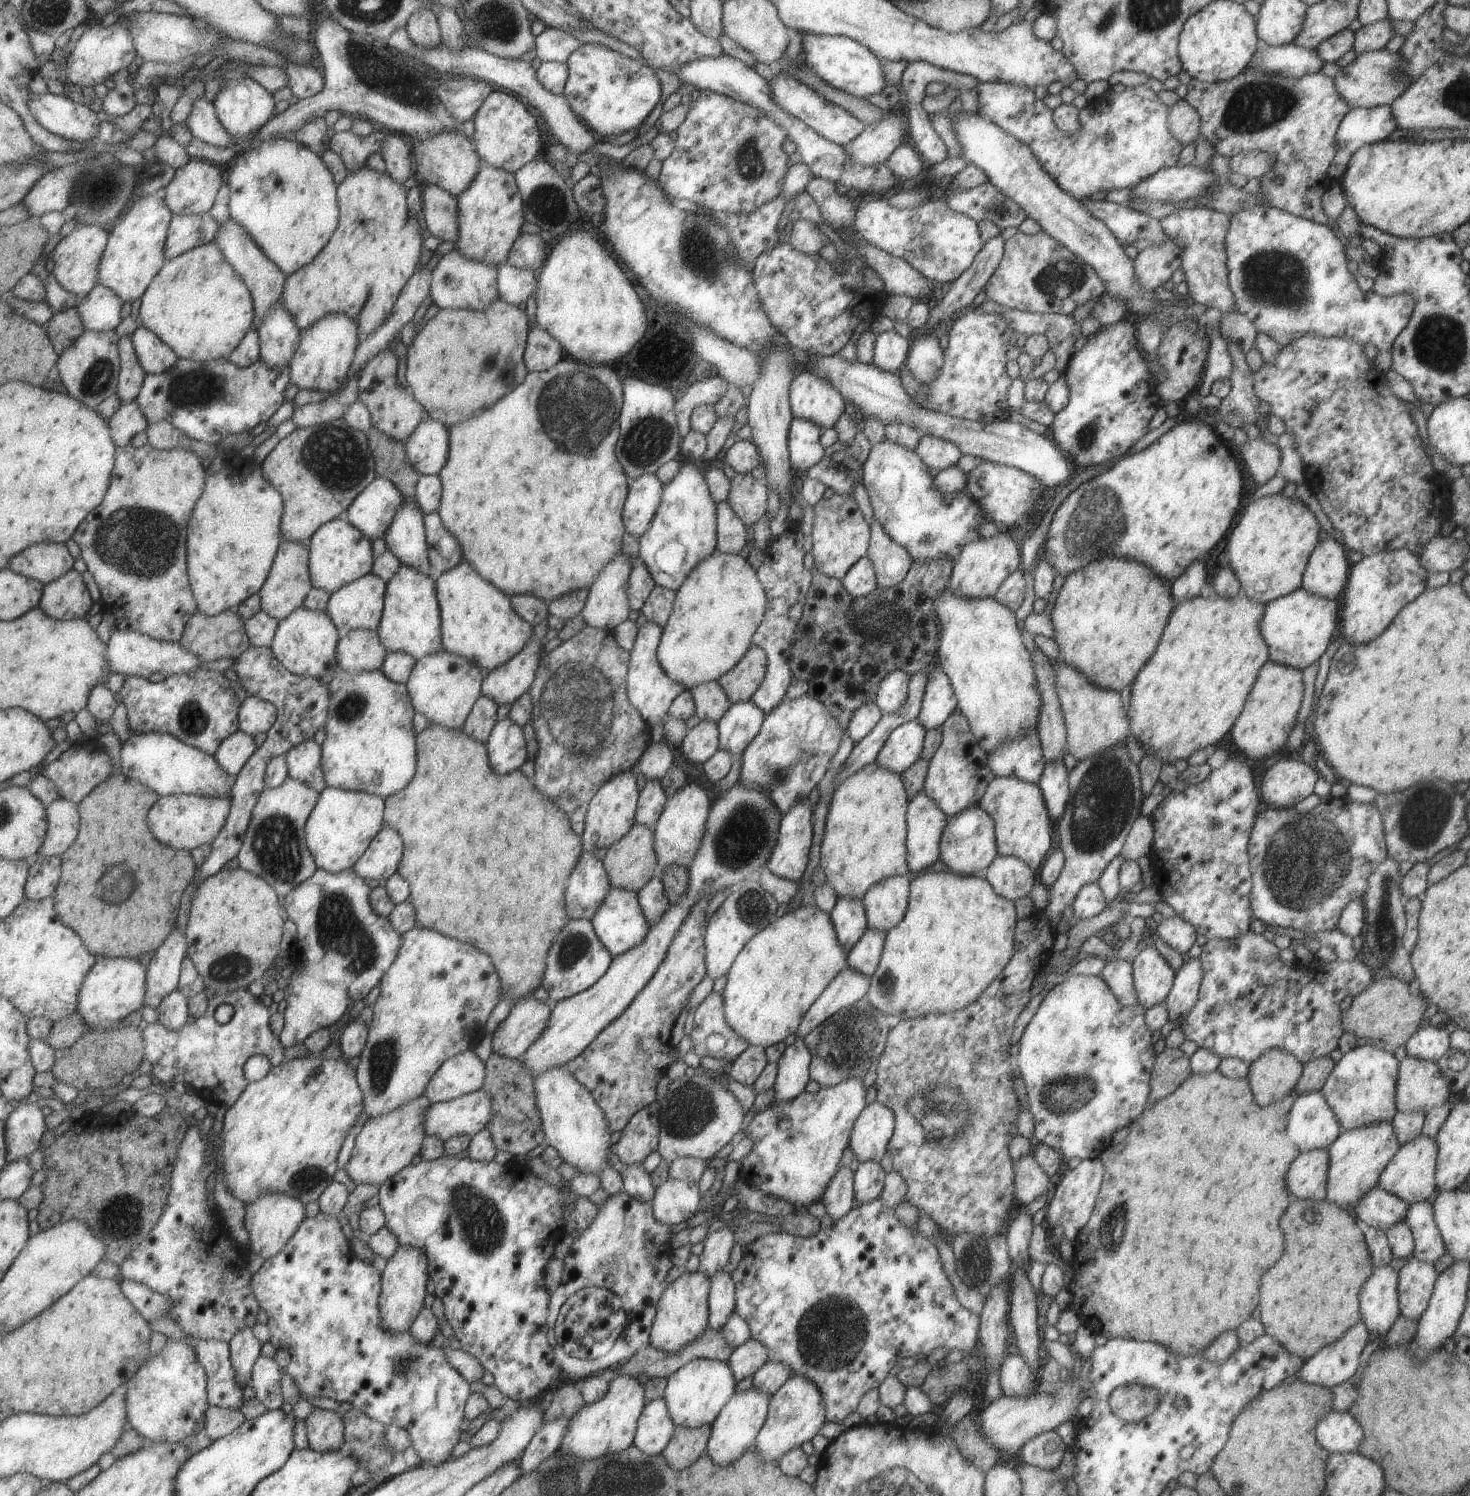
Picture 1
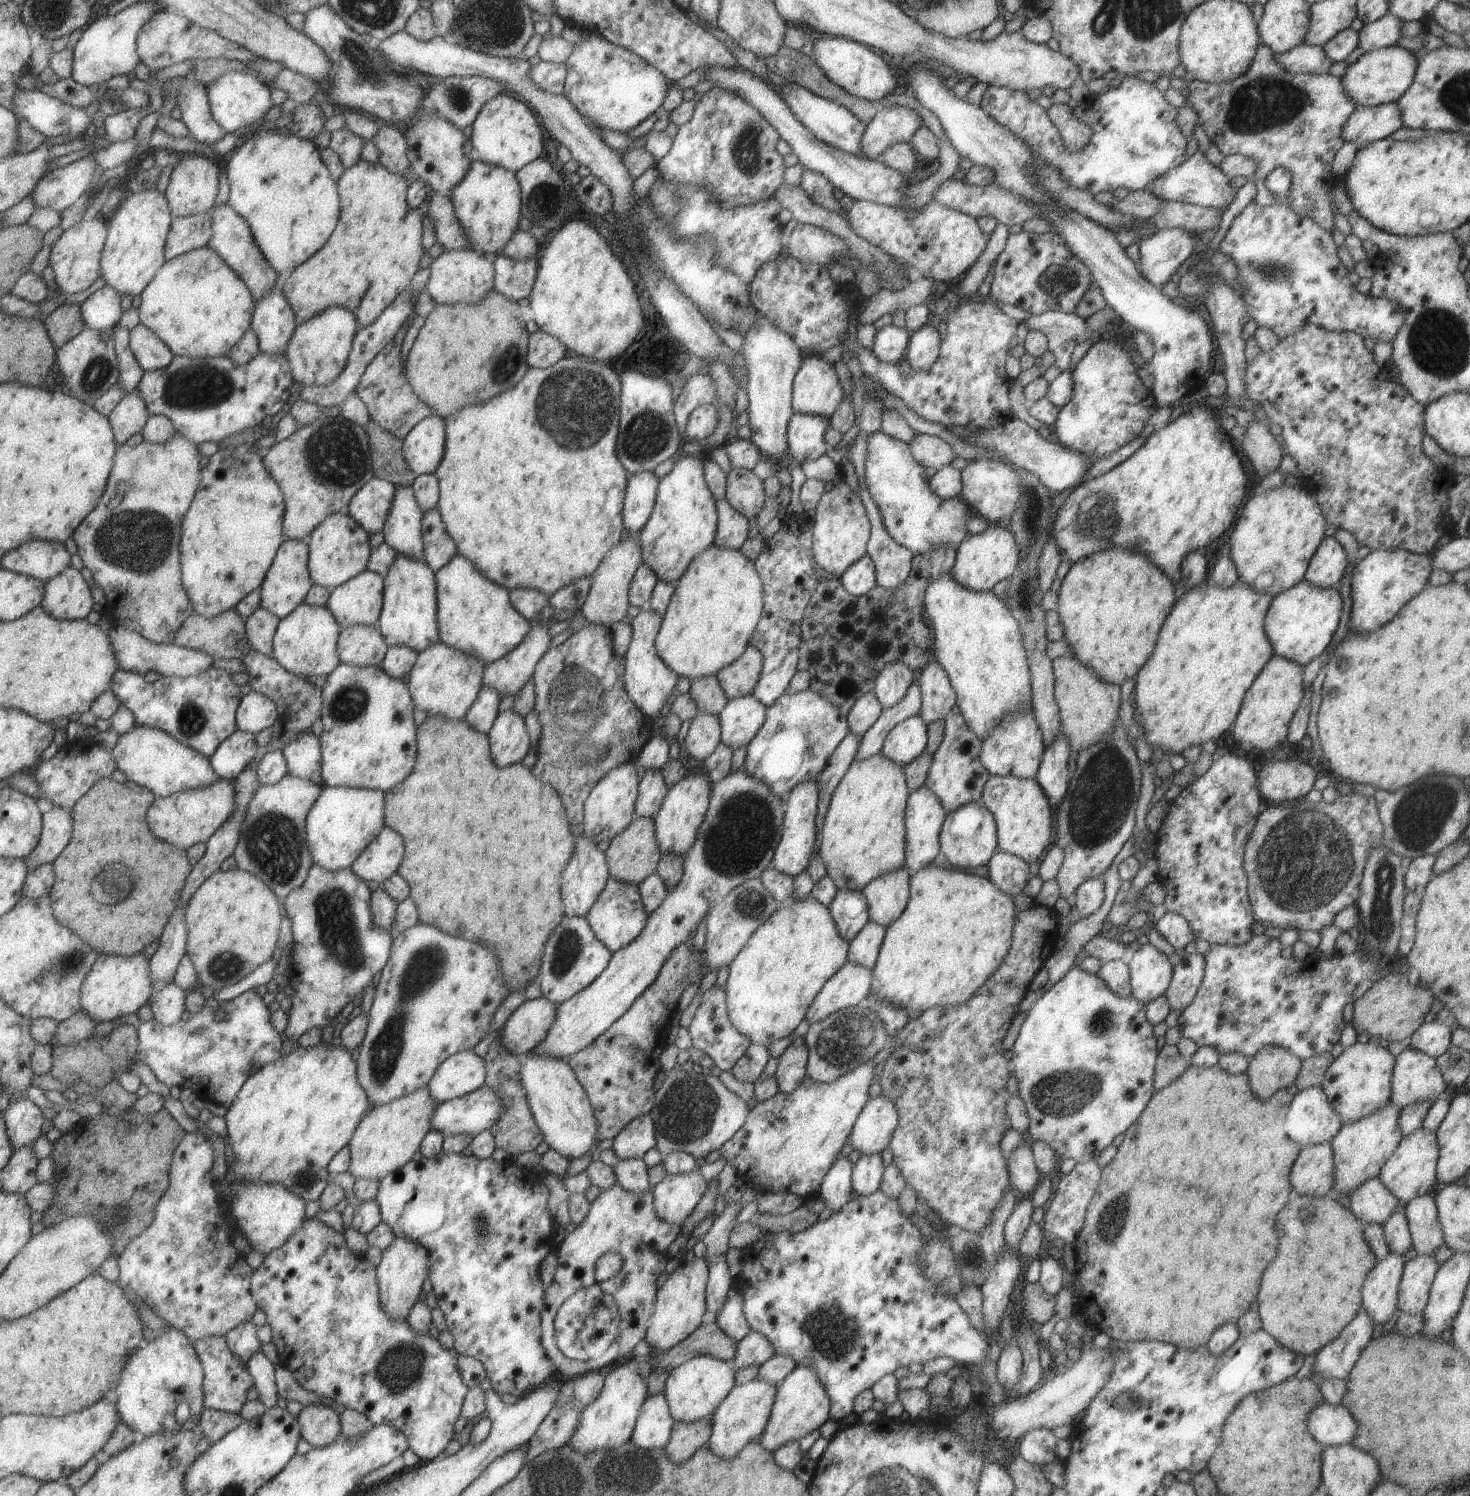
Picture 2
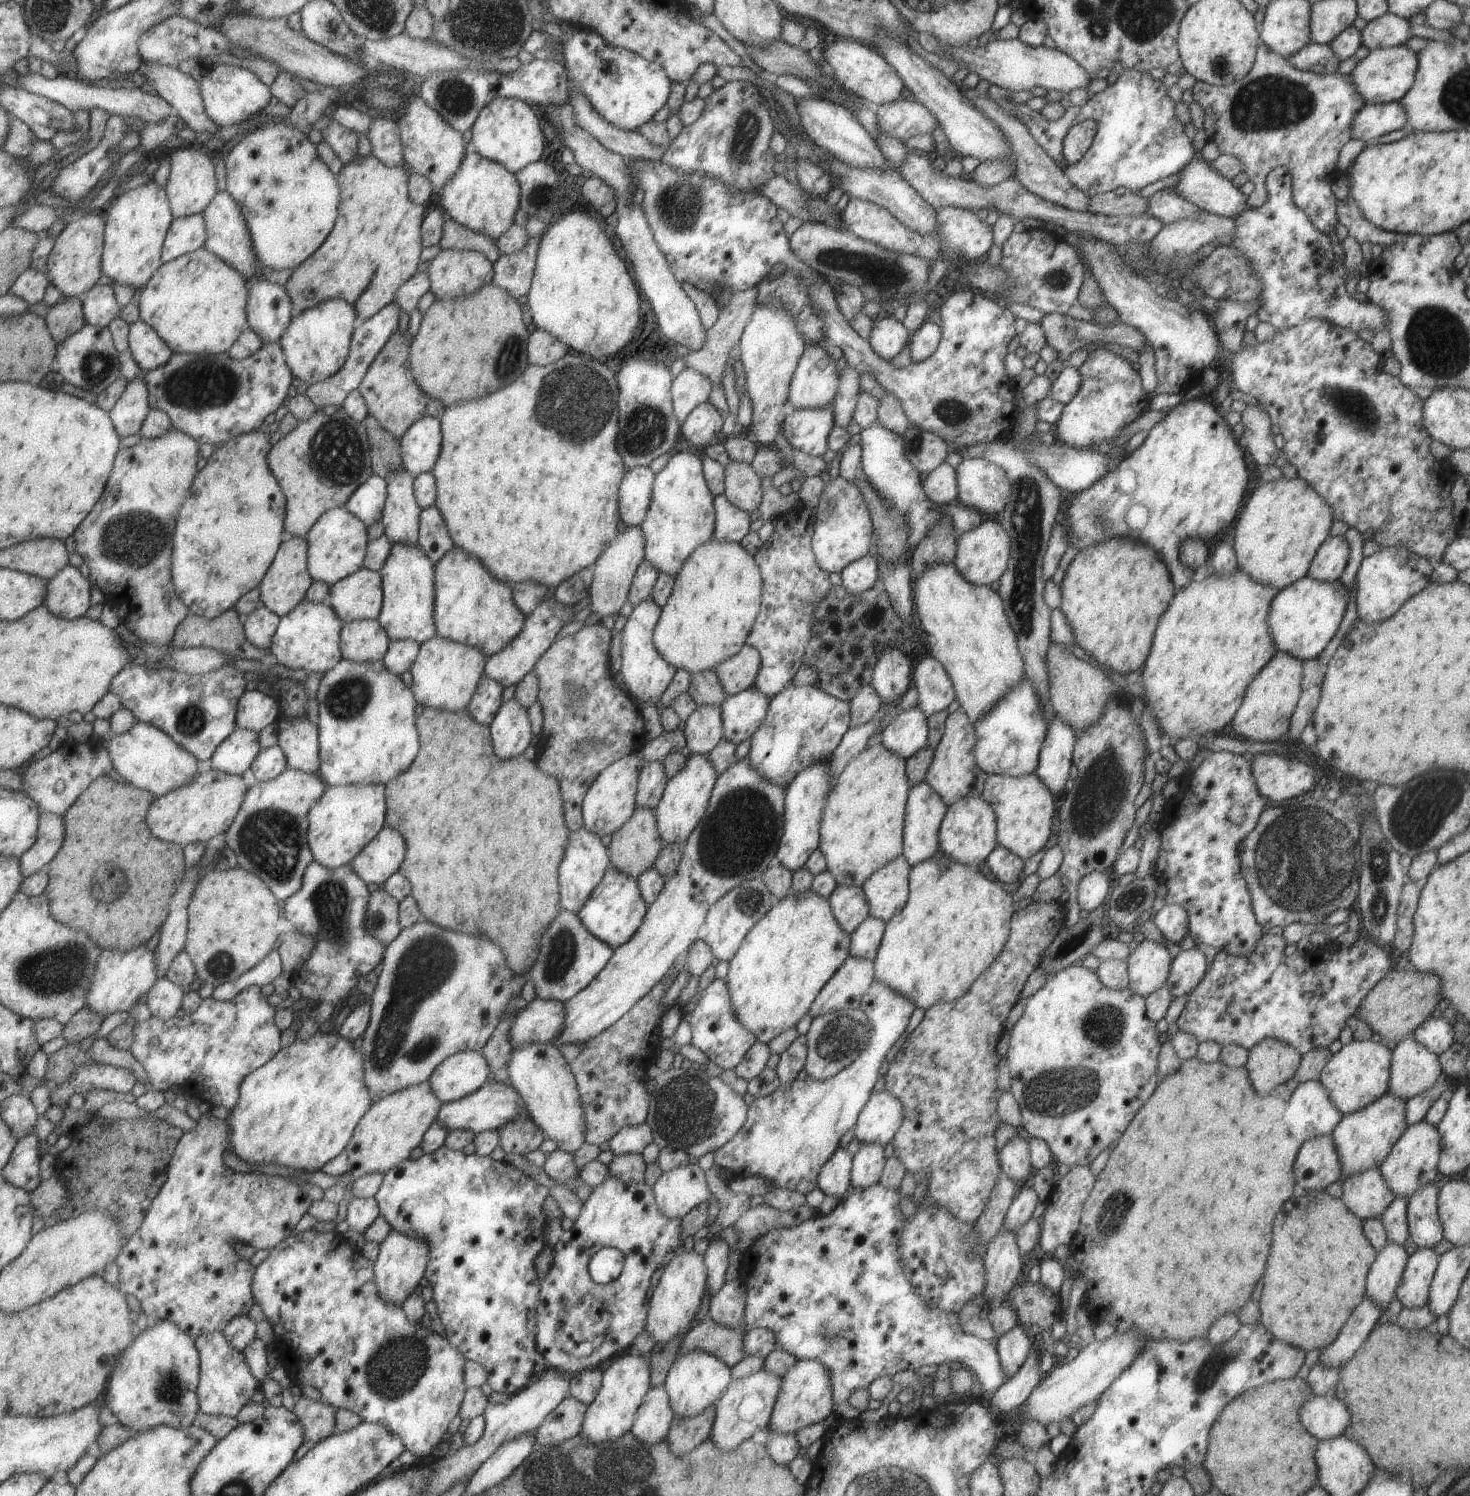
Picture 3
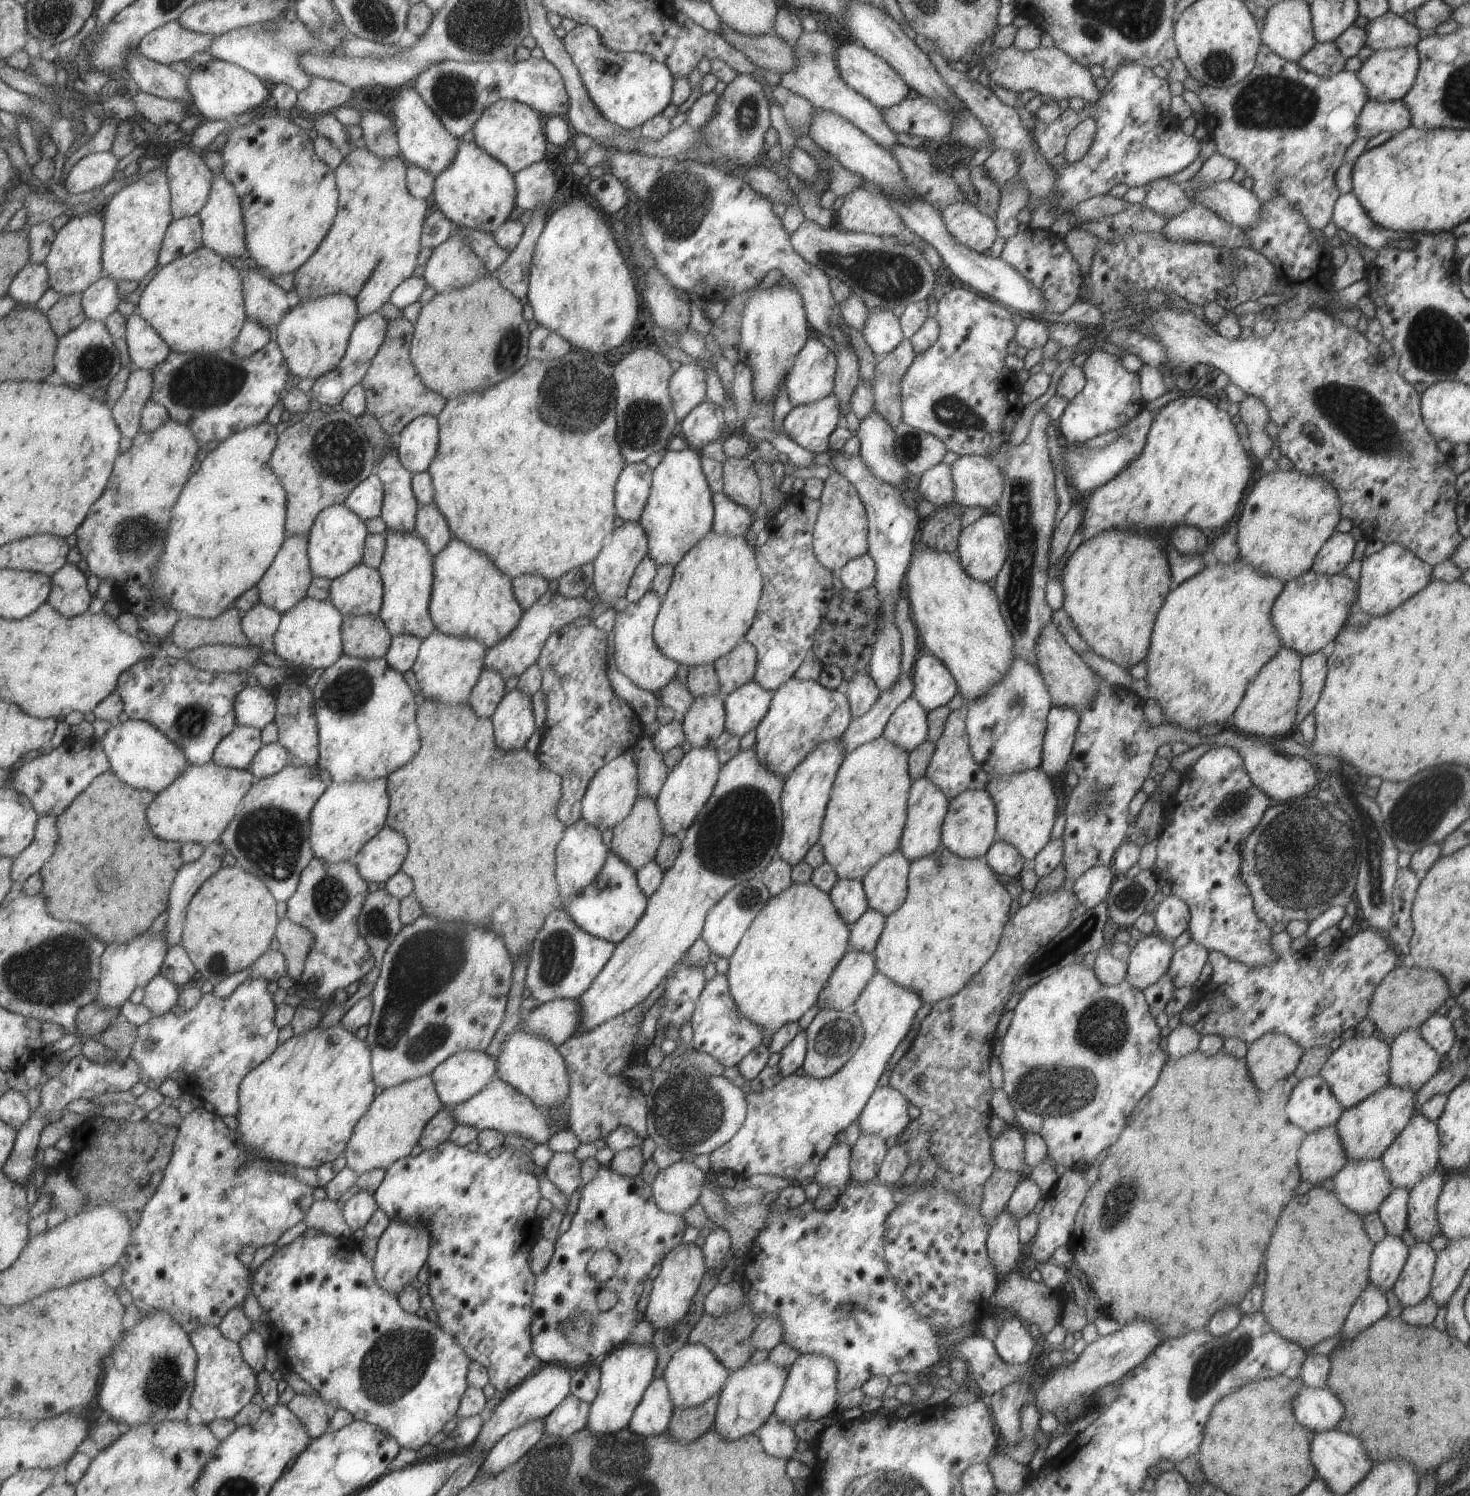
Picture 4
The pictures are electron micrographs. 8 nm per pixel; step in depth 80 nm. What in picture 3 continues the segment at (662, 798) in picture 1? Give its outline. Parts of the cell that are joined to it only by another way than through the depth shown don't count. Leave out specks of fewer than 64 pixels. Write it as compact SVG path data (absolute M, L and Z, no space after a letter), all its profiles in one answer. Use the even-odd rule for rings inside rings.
M661 762L644 763L638 772L637 790L634 796L636 808L655 810L667 781Z

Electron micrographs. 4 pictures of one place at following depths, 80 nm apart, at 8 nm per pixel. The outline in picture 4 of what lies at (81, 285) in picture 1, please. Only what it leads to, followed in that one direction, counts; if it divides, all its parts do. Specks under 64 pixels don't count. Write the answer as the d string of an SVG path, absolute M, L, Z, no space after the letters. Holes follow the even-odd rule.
M87 214L82 217L75 217L69 220L58 232L51 254L48 256L46 265L50 272L50 283L55 291L61 295L72 295L84 293L92 287L101 277L105 276L104 270L104 232L106 222L104 217L97 214Z

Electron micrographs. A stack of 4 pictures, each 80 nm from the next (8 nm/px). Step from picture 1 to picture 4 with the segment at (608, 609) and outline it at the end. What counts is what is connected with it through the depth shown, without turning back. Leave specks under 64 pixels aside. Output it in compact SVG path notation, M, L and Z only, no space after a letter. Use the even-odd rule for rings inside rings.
M624 521L621 526L613 529L611 542L597 553L592 560L592 586L599 602L605 602L612 608L616 600L625 596L634 568L647 554L648 540L641 525L633 521Z

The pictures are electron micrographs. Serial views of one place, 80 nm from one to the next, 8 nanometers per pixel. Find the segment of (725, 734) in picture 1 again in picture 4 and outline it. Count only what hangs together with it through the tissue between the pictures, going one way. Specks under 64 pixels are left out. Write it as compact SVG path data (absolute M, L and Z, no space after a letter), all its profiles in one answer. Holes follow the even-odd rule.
M749 681L724 696L722 701L724 711L726 712L726 719L724 720L725 732L740 739L749 731L753 731L759 722L761 722L763 716L765 716L771 695L772 692L767 692L764 688L761 688L760 684L757 684L755 681Z

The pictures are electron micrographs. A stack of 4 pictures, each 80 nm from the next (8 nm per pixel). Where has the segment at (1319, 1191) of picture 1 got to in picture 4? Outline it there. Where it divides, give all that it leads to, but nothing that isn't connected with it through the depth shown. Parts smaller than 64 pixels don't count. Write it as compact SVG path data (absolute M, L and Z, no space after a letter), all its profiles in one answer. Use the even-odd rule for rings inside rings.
M1334 1126L1307 1133L1296 1156L1300 1180L1314 1186L1325 1178L1332 1178L1348 1161Z

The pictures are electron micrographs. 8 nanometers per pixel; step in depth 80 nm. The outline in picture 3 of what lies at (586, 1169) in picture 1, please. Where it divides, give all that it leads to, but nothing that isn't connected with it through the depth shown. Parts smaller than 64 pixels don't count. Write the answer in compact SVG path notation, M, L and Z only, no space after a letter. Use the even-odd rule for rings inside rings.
M529 1043L517 1047L514 1044L511 1058L507 1062L507 1070L511 1086L520 1095L528 1116L542 1130L545 1139L553 1140L559 1150L571 1154L585 1143L586 1122L578 1088L573 1073L557 1046L551 1043Z

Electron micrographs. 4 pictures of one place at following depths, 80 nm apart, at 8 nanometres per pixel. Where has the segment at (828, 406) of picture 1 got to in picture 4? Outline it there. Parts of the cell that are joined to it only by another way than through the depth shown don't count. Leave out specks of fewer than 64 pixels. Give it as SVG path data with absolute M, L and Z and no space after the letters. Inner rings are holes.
M809 338L785 375L787 400L794 407L825 398L832 393L835 373L833 352L827 350L819 339Z

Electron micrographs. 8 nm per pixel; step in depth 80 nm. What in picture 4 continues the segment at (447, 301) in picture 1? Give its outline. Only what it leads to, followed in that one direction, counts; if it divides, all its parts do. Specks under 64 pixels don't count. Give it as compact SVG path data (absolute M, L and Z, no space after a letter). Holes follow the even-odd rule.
M451 232L432 250L422 276L436 293L448 293L493 274L464 243L462 234Z

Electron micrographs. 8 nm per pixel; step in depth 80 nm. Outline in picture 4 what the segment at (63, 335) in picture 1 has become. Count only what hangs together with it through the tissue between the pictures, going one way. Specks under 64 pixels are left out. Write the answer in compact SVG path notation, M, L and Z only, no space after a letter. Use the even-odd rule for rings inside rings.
M84 293L61 295L59 300L45 312L59 338L79 328L88 318L82 303L83 299Z

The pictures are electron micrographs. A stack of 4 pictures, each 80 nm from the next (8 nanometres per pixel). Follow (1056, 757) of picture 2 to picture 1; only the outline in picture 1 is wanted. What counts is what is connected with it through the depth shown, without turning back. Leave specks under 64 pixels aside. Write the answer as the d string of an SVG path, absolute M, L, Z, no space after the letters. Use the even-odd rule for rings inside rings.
M1062 760L1052 763L1045 761L1037 786L1040 788L1051 822L1055 823L1065 812L1069 800L1068 773Z

